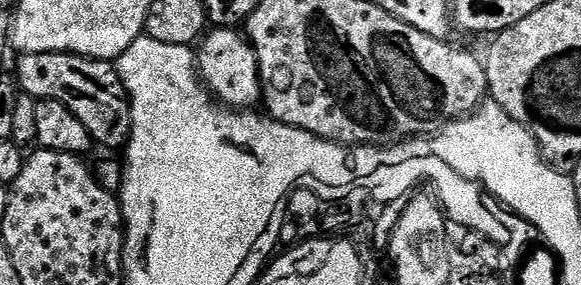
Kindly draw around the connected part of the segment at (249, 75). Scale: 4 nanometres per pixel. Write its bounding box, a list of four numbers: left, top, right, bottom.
[197,28,263,110]

